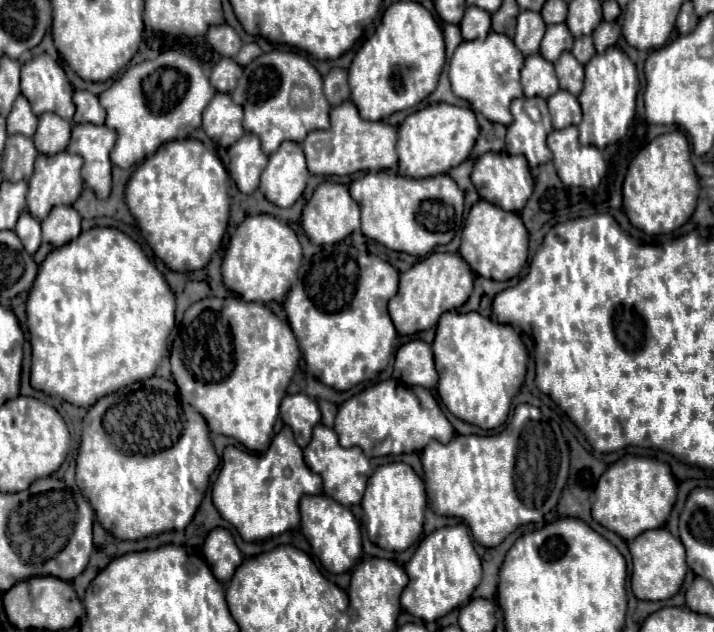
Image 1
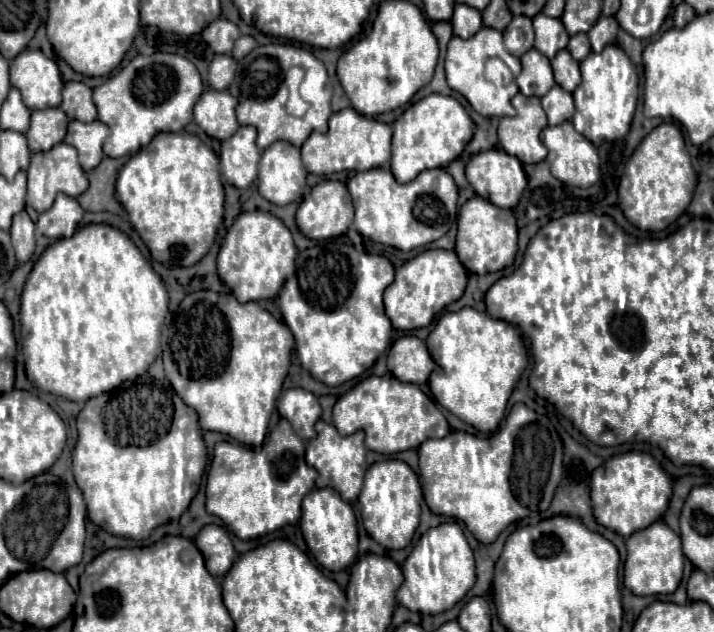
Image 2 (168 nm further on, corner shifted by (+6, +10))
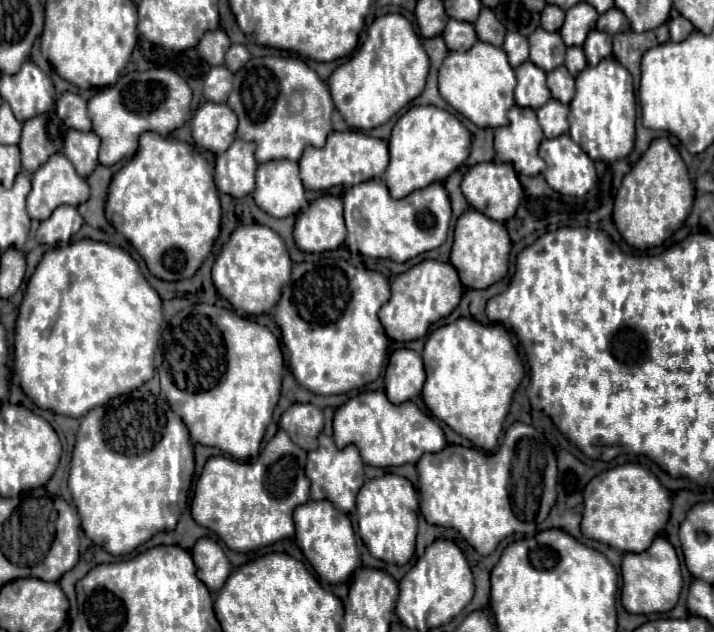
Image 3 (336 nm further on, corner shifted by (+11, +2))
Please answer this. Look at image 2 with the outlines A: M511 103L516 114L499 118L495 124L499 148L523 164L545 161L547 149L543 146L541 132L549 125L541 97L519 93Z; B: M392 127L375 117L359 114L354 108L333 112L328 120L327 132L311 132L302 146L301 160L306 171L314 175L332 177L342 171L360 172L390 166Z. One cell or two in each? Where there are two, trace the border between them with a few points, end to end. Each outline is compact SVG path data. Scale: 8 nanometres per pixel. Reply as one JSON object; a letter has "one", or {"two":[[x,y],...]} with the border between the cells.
{"A":"one","B":"one"}

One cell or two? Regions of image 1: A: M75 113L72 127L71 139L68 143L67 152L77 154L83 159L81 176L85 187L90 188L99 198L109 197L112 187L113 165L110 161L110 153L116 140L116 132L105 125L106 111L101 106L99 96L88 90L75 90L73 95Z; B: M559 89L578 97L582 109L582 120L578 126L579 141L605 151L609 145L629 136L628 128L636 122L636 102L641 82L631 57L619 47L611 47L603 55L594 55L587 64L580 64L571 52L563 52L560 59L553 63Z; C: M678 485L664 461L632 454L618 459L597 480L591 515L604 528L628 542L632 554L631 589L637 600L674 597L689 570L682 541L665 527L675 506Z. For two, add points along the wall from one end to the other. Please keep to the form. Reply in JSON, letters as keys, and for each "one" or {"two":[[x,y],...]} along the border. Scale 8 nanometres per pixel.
{"A":{"two":[[74,124],[87,122],[104,125]]},"B":{"two":[[585,65],[584,81],[578,96]]},"C":{"two":[[664,527],[656,527],[641,532],[629,543]]}}

